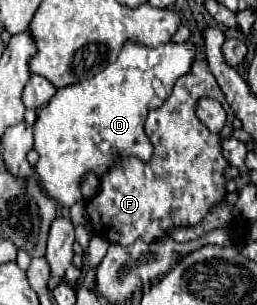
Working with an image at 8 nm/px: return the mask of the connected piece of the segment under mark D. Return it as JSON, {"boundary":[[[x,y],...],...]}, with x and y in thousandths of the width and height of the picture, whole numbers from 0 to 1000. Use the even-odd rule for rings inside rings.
{"boundary":[[[494,138],[455,203],[424,210],[401,236],[346,262],[230,289],[191,341],[160,354],[144,400],[128,407],[136,492],[152,505],[136,564],[175,636],[230,675],[276,682],[300,656],[315,656],[315,603],[331,570],[362,564],[393,584],[440,551],[447,511],[525,511],[580,531],[595,472],[556,426],[564,387],[580,361],[619,354],[642,334],[681,262],[735,236],[751,190],[759,164],[743,138],[650,138],[611,157]],[[595,256],[626,262],[626,308],[603,295]]]}

